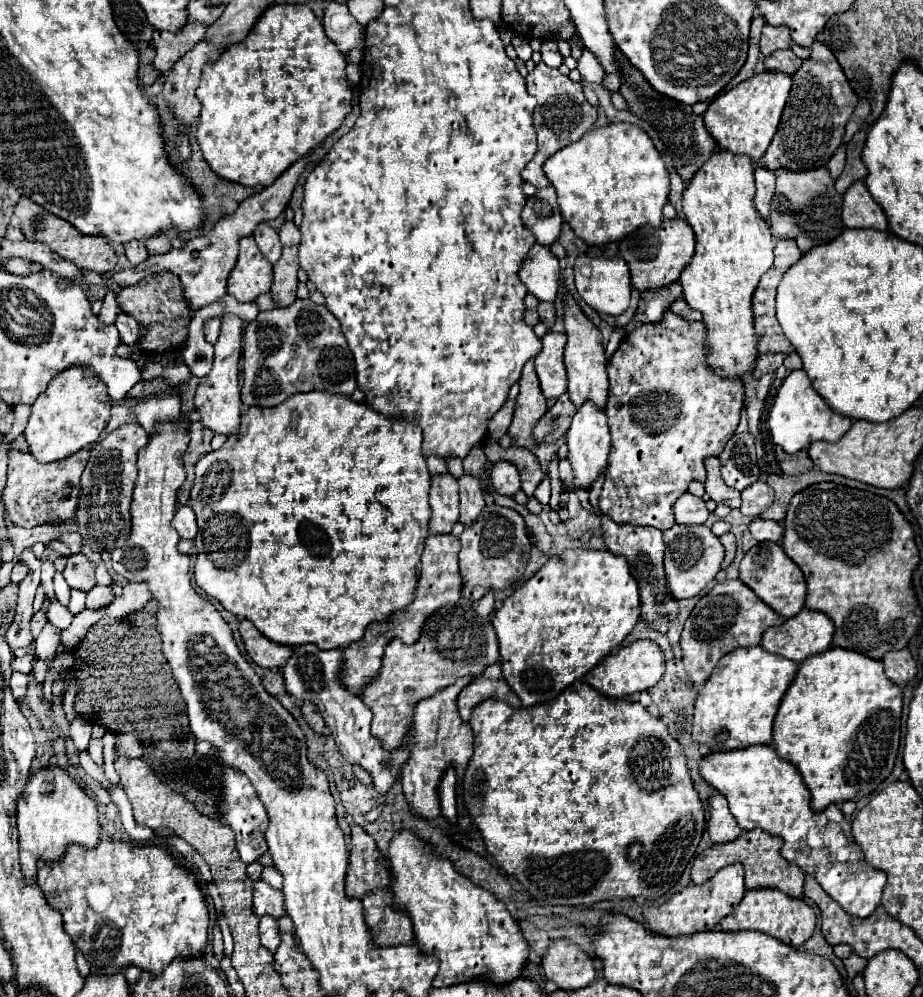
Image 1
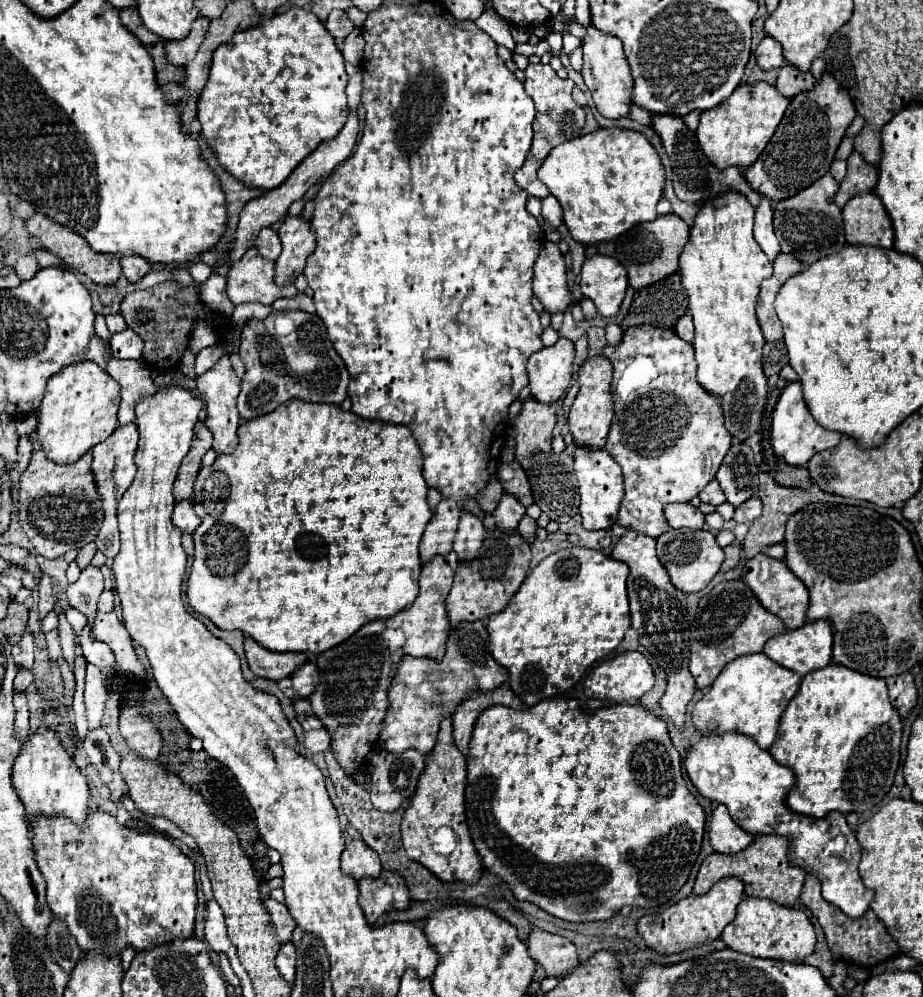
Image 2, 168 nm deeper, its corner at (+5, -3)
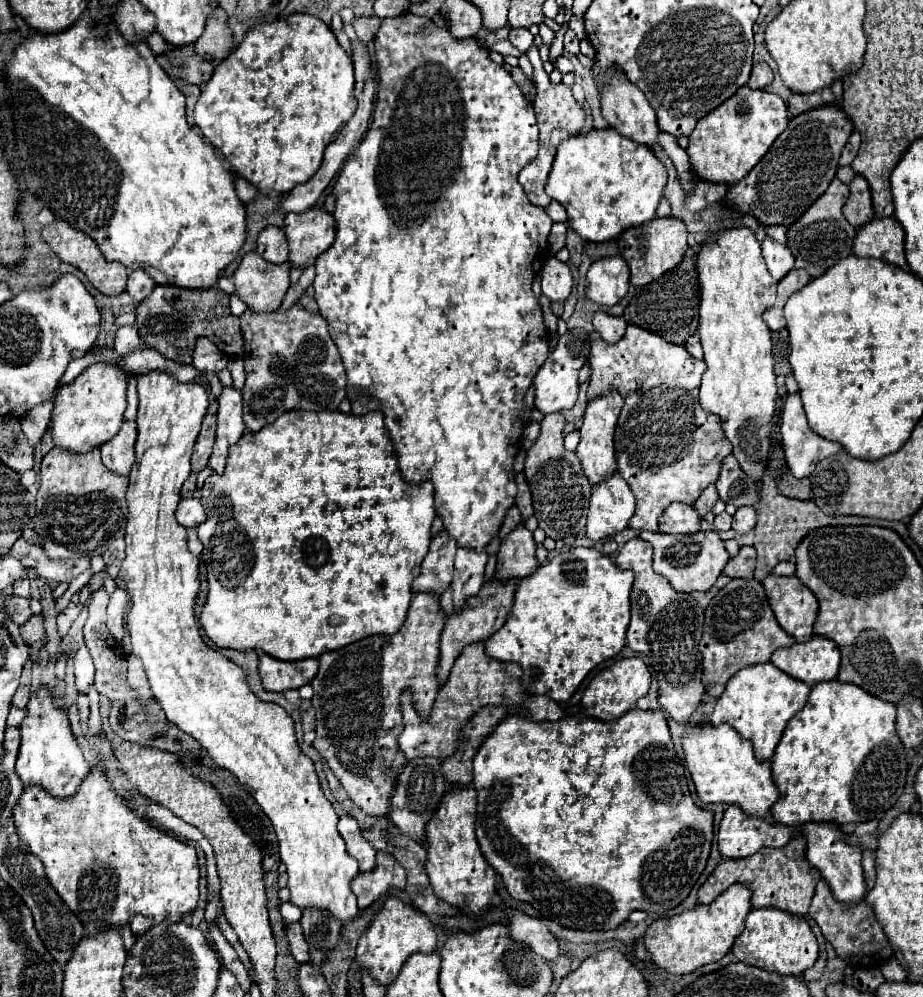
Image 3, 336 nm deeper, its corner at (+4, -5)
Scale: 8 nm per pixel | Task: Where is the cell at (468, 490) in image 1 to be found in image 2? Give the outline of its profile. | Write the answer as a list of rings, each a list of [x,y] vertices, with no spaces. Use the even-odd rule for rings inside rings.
[[[463,511],[459,529],[455,535],[455,543],[453,543],[453,549],[457,551],[459,559],[475,557],[475,553],[479,551],[479,545],[483,541],[483,533],[485,533],[485,527],[483,527],[481,519],[477,515],[473,515],[471,511]]]

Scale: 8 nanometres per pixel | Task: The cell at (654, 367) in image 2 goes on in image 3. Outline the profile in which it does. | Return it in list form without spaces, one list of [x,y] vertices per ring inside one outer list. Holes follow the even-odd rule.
[[[628,325],[626,335],[624,335],[618,343],[614,343],[614,345],[602,341],[600,337],[592,339],[590,367],[594,369],[594,371],[592,371],[590,385],[596,385],[598,391],[612,391],[612,389],[616,389],[616,391],[620,391],[620,395],[624,397],[624,407],[622,407],[622,413],[620,413],[620,417],[618,417],[618,427],[616,427],[614,445],[616,445],[618,473],[624,477],[624,481],[628,483],[628,487],[630,487],[632,493],[636,495],[636,513],[634,513],[634,517],[630,519],[630,527],[632,527],[632,529],[638,529],[638,531],[654,531],[654,533],[656,533],[656,531],[658,531],[658,519],[660,519],[664,507],[668,507],[668,505],[674,503],[674,501],[694,505],[694,501],[700,497],[700,493],[702,493],[708,485],[716,483],[718,473],[720,473],[720,463],[722,463],[722,459],[724,459],[726,455],[732,453],[732,445],[730,445],[730,441],[724,437],[724,433],[722,433],[722,429],[720,429],[720,419],[716,419],[716,415],[712,415],[712,413],[706,413],[706,411],[700,407],[700,403],[698,403],[700,379],[702,379],[702,375],[704,375],[704,371],[706,371],[706,363],[694,359],[682,345],[672,345],[672,343],[660,339],[660,335],[656,335],[656,333],[650,333],[650,331],[646,331],[646,329],[642,329],[642,327],[636,327],[636,325]]]

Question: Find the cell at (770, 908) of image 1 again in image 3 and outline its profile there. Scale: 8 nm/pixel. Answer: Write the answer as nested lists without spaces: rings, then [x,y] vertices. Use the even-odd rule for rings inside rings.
[[[752,909],[746,917],[746,929],[736,939],[732,953],[738,957],[738,961],[748,963],[752,967],[774,971],[780,975],[800,977],[816,963],[818,941],[810,925],[798,915],[790,915],[780,909]]]

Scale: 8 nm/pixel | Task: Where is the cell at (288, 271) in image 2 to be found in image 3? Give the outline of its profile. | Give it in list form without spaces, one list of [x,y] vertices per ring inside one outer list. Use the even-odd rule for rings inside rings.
[[[312,207],[304,213],[288,213],[284,231],[290,243],[290,265],[306,269],[334,241],[336,223],[332,213],[322,207]]]

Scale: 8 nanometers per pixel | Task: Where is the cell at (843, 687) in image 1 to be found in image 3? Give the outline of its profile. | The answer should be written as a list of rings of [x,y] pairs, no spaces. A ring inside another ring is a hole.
[[[820,683],[814,685],[806,707],[790,719],[786,731],[772,757],[772,781],[780,797],[772,805],[772,823],[802,827],[806,823],[864,823],[880,819],[902,795],[906,785],[906,753],[896,735],[896,707],[882,699],[872,699],[852,683]]]

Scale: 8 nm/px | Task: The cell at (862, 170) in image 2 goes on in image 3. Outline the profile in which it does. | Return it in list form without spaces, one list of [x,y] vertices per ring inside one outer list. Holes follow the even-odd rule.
[[[856,175],[854,181],[850,183],[850,197],[844,205],[844,217],[850,221],[850,225],[854,229],[860,229],[862,223],[866,225],[868,221],[874,219],[870,187],[868,187],[866,179],[860,175]]]

